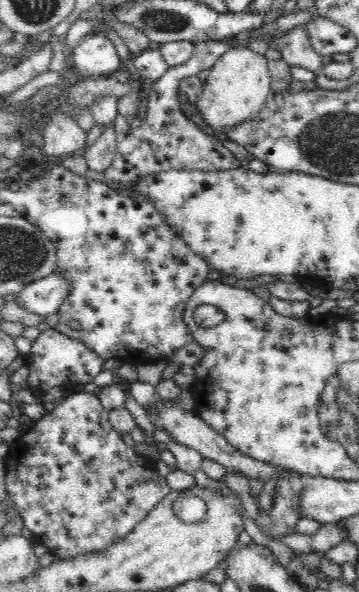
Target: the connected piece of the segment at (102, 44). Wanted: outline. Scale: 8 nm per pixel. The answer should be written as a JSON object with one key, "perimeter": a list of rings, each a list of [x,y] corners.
{"perimeter":[[[94,30],[75,46],[71,53],[71,69],[90,78],[109,76],[119,71],[121,59],[112,40]]]}

